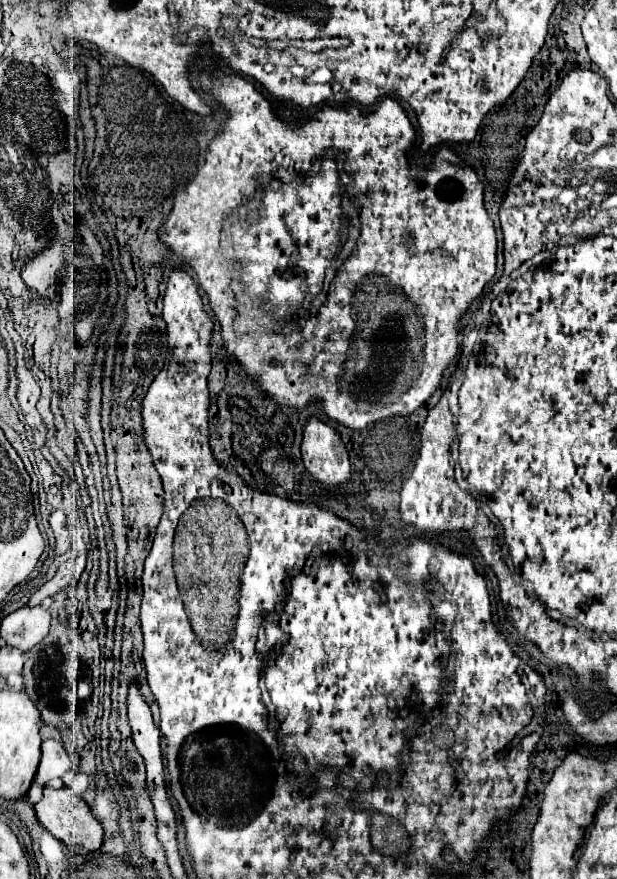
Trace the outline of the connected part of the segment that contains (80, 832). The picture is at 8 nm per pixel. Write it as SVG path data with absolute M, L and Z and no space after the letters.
M68 786L58 789L45 787L42 800L38 802L36 810L38 810L38 820L56 837L56 840L62 840L62 844L66 844L72 852L84 856L90 852L98 852L100 846L104 844L102 824L92 816L88 804L82 798L76 798Z

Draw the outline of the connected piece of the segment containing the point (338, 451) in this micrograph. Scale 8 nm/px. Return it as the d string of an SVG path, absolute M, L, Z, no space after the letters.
M310 416L304 426L302 460L306 470L324 484L344 484L350 476L350 458L340 432L316 416Z

